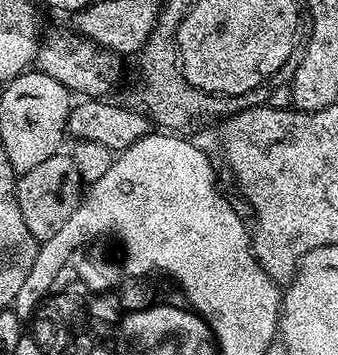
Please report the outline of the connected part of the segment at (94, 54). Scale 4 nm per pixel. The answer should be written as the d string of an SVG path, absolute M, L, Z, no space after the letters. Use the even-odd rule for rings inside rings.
M75 29L69 31L52 31L43 36L40 48L34 60L35 70L54 77L70 93L80 97L108 97L120 83L124 75L121 56L108 51L94 40L87 39ZM77 91L77 92L76 92Z

